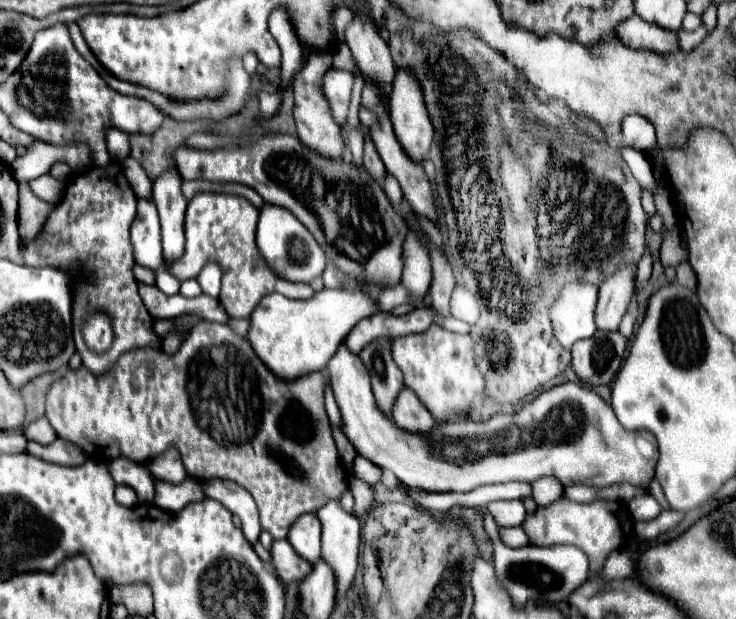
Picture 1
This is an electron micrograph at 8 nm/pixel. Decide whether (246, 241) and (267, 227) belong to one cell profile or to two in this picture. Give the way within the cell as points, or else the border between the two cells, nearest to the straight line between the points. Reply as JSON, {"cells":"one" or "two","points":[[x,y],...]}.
{"cells":"two","points":[[259,209],[256,244],[268,266],[280,278],[285,278],[290,282],[310,283]]}

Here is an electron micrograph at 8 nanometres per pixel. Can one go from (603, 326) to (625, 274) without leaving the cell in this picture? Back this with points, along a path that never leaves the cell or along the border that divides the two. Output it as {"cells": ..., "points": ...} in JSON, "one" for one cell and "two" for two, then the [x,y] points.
{"cells":"one","points":[[616,300]]}

